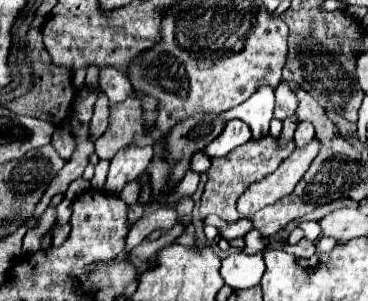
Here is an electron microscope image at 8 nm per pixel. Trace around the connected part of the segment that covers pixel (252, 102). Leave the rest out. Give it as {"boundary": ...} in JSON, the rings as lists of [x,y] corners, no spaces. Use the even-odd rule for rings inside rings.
{"boundary":[[[261,85],[245,103],[229,111],[221,112],[219,116],[227,121],[234,118],[245,121],[253,131],[253,139],[261,139],[261,135],[269,133],[269,121],[273,119],[273,107],[275,107],[275,87]]]}

